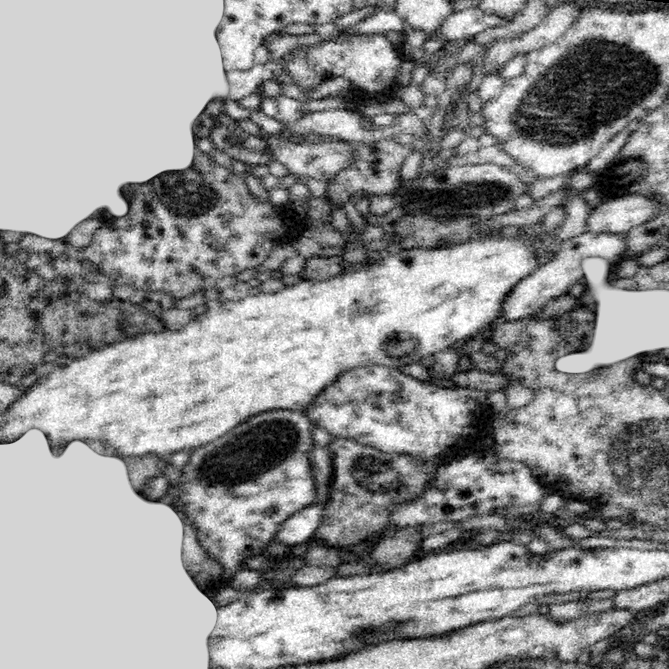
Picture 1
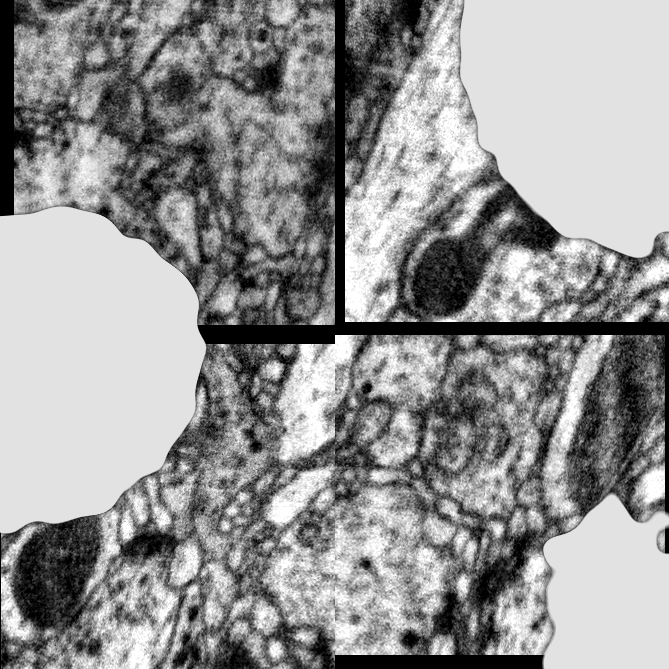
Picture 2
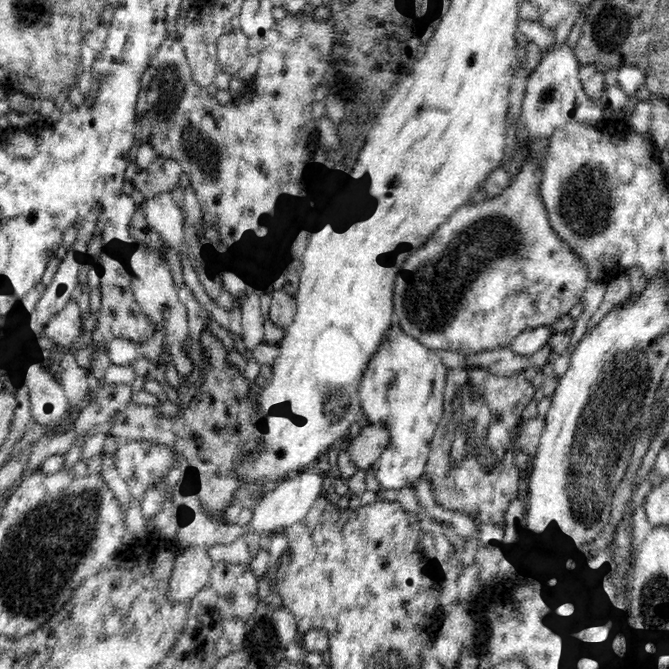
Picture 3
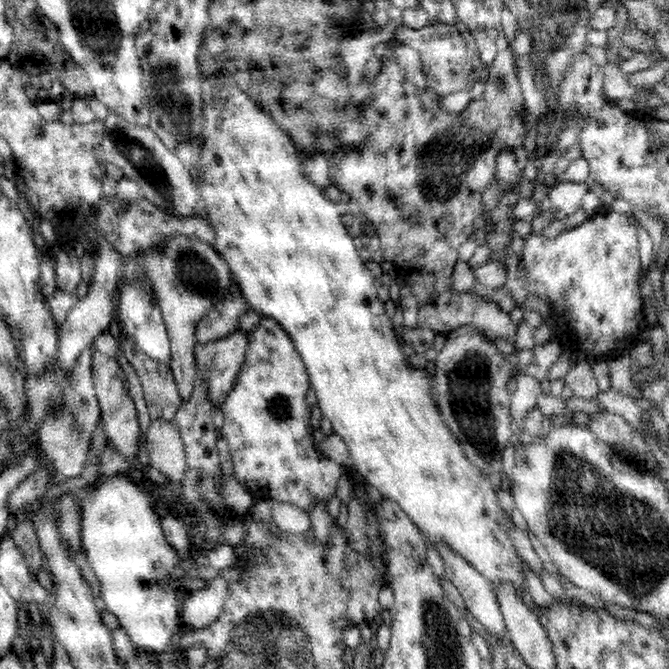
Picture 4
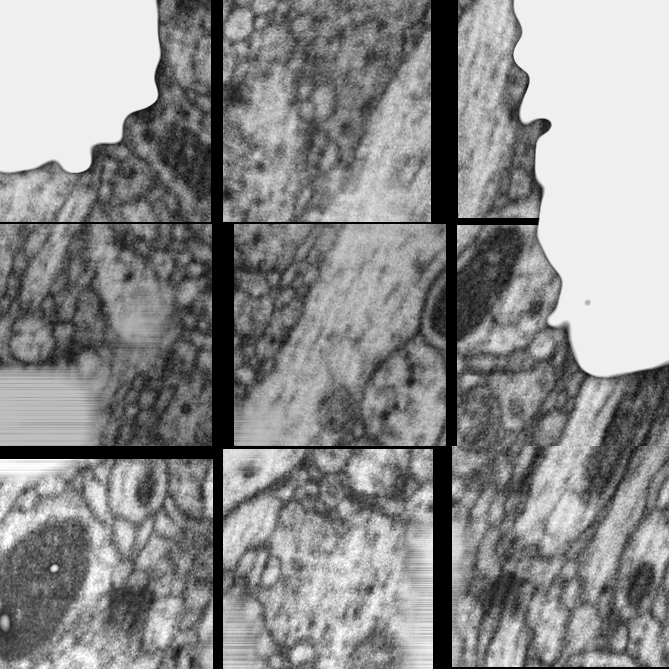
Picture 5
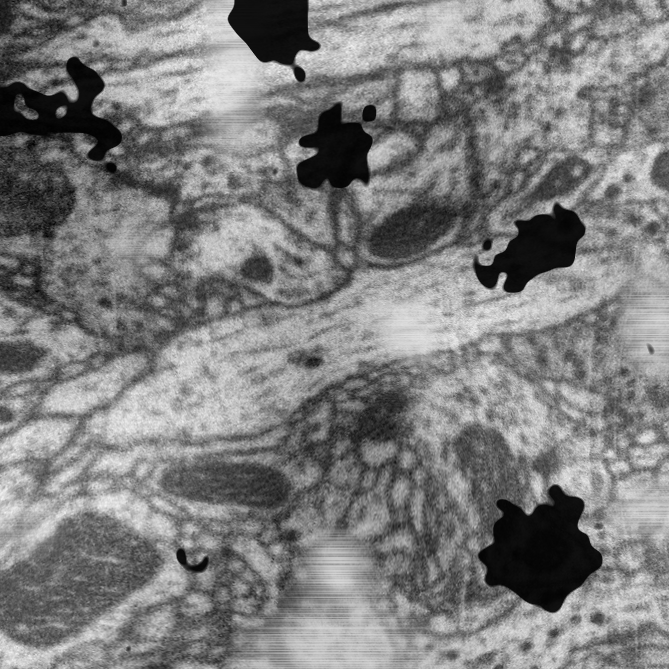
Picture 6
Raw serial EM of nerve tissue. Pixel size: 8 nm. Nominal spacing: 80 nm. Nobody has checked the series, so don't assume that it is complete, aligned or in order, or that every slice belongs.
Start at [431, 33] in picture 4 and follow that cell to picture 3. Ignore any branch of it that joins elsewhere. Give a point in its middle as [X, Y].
[232, 52]

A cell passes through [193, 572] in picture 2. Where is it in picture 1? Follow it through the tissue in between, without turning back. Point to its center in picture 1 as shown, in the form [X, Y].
[616, 215]

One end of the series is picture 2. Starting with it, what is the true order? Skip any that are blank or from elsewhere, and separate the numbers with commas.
2, 3, 5, 1, 6, 4

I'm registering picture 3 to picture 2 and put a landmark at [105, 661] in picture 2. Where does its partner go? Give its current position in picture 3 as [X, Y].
[95, 662]

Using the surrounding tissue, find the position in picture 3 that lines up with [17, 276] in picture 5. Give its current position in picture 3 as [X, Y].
[51, 254]

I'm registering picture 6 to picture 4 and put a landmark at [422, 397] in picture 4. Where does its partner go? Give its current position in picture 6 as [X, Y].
[253, 428]

